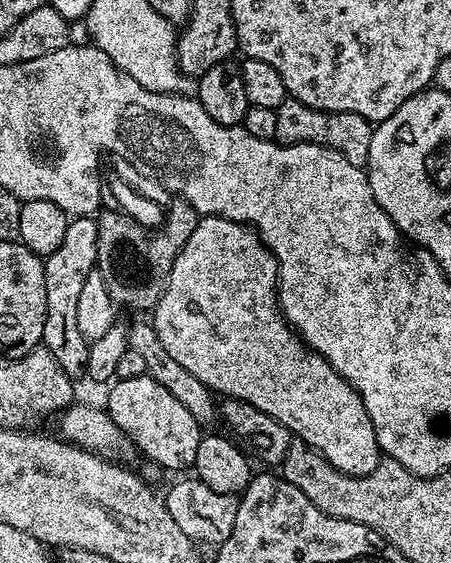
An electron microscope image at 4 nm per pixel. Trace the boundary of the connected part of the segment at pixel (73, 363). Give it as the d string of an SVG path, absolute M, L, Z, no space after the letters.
M92 216L73 217L67 227L67 232L63 234L63 243L59 243L59 248L51 251L49 257L44 258L45 262L45 282L47 283L47 315L43 323L43 345L55 355L55 363L63 367L63 371L74 379L80 378L85 371L87 355L89 354L90 342L83 339L83 331L79 331L78 304L79 294L83 288L83 283L87 280L87 275L97 268L96 244L98 242L98 232L96 230L96 220Z

